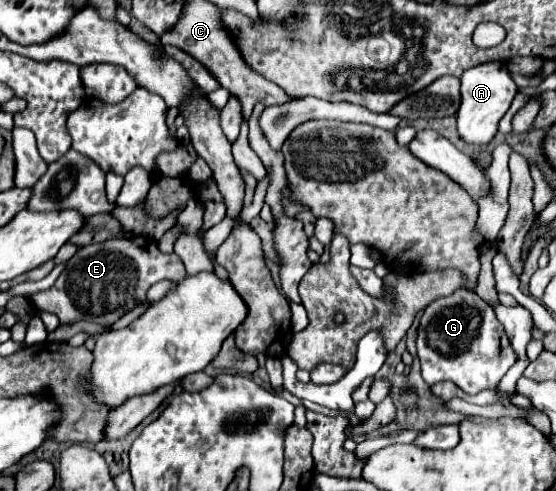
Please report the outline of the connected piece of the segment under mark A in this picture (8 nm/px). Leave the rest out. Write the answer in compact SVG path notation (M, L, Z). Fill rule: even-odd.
M483 63L471 67L461 77L461 105L457 111L457 131L465 143L487 145L497 133L497 123L509 109L517 85L509 77L509 71L503 63Z

